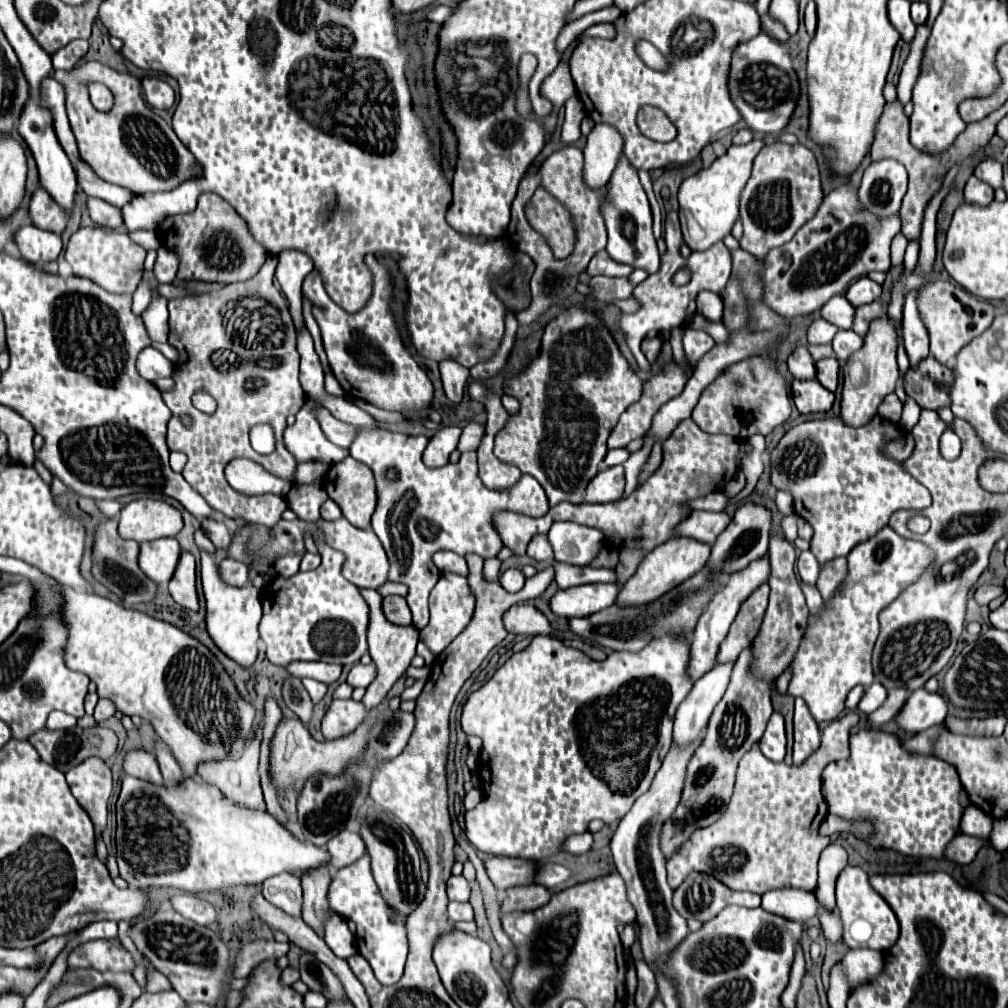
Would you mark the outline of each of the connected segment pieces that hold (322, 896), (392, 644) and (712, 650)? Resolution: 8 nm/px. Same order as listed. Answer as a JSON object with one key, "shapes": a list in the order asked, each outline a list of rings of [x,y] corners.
{"shapes":[[[[315,871],[315,875],[303,875],[301,879],[303,879],[303,891],[305,891],[303,921],[323,939],[325,921],[333,915],[333,909],[327,901],[331,873],[329,871]]],[[[363,589],[363,599],[369,605],[369,629],[367,629],[367,643],[369,643],[369,653],[371,659],[377,667],[377,677],[375,681],[367,687],[367,693],[363,697],[363,703],[367,709],[375,707],[379,701],[383,701],[383,697],[387,695],[387,691],[393,687],[395,679],[411,665],[411,659],[415,657],[415,647],[419,641],[419,631],[415,627],[399,627],[393,625],[391,621],[387,621],[387,617],[383,615],[383,597],[375,591],[375,589]]],[[[761,557],[761,559],[755,559],[751,561],[743,571],[737,571],[735,575],[731,575],[729,583],[711,599],[711,603],[707,605],[707,609],[703,611],[703,615],[699,617],[697,625],[695,625],[695,631],[693,631],[693,649],[691,649],[691,673],[695,675],[695,679],[699,679],[701,675],[705,675],[707,671],[713,669],[713,663],[715,663],[715,655],[717,655],[717,649],[719,649],[719,643],[725,639],[727,631],[729,631],[729,625],[733,623],[741,603],[763,583],[767,583],[771,575],[771,563],[769,563],[769,557]]]]}

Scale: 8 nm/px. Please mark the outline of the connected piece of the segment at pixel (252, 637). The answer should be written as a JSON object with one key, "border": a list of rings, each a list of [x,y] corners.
{"border":[[[201,549],[201,581],[207,601],[207,631],[217,647],[243,667],[253,665],[257,659],[259,641],[259,621],[261,621],[261,595],[253,585],[233,587],[221,579],[219,565],[213,555]]]}

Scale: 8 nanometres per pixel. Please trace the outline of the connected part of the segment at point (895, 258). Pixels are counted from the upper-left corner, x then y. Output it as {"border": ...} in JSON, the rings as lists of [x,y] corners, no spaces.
{"border":[[[899,233],[893,243],[891,243],[891,265],[901,265],[903,263],[903,255],[905,255],[905,249],[907,249],[907,239]]]}

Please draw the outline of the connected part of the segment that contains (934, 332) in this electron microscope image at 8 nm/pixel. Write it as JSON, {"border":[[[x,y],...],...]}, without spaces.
{"border":[[[933,281],[921,289],[919,311],[923,311],[923,321],[927,323],[931,337],[931,355],[939,363],[953,363],[955,355],[977,335],[981,335],[995,317],[995,307],[989,301],[983,301],[969,291],[963,291],[953,281]]]}

